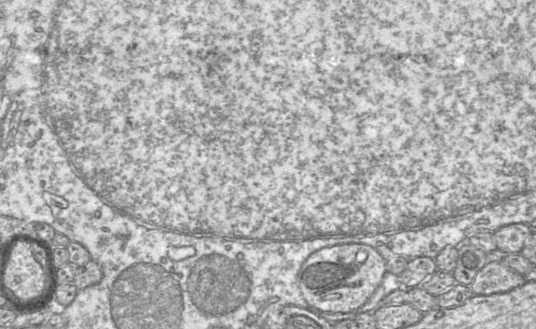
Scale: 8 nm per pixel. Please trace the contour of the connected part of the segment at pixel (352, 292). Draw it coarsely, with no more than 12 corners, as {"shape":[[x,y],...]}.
{"shape":[[369,245],[312,253],[298,272],[321,311],[361,307],[386,273]]}

